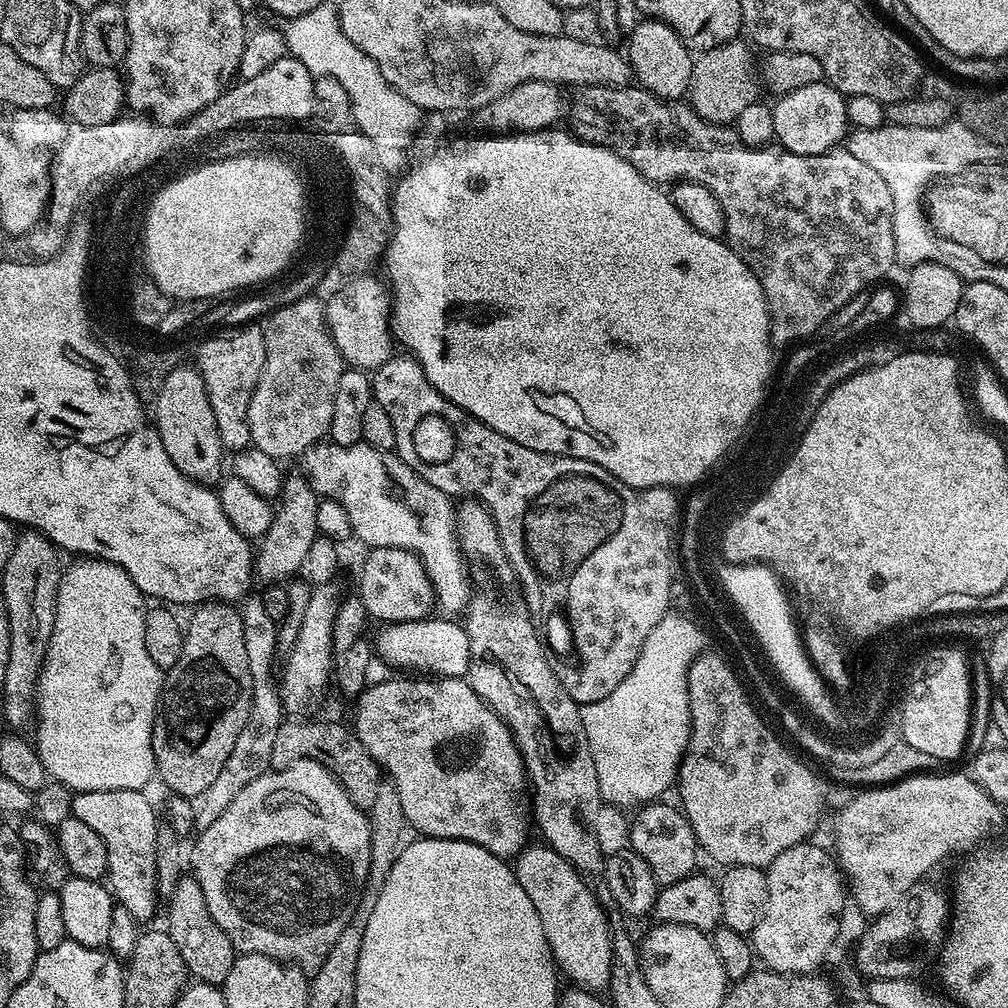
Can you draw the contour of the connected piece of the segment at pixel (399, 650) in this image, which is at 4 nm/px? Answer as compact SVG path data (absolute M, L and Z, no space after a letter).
M425 618L414 623L385 625L379 634L374 648L377 655L391 667L412 668L420 674L429 674L436 678L461 679L467 675L466 670L472 658L467 629L450 622L448 618Z

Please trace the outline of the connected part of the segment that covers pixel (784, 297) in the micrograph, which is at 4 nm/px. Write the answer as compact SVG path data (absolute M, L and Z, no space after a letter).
M589 84L581 87L576 96L576 101L570 104L570 120L572 125L570 131L577 140L585 141L589 144L597 144L610 151L618 153L630 166L634 166L651 184L657 186L671 186L681 180L698 182L698 186L706 186L724 211L724 236L729 248L733 248L742 258L742 262L760 280L760 285L764 291L764 296L768 300L768 310L770 313L770 323L772 326L772 338L782 338L782 330L806 330L806 314L831 314L833 317L842 310L851 299L865 290L871 289L888 271L896 260L896 243L892 233L892 199L882 180L882 176L871 166L861 159L854 158L847 147L837 146L831 148L829 152L822 153L821 156L803 156L794 154L790 150L779 146L769 146L767 148L751 148L746 146L738 138L735 127L723 124L707 124L688 102L669 102L661 100L658 96L653 96L651 92L639 86L625 86L622 88L609 88L606 84Z

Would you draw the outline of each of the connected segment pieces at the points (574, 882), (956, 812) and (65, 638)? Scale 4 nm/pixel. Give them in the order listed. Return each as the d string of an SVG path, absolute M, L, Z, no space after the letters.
M547 846L525 847L514 864L522 890L534 902L552 958L561 973L572 979L575 987L588 994L600 994L612 977L612 928L591 890L584 888L581 877L570 861Z
M956 772L950 773L949 776L936 775L940 774L915 774L887 786L876 786L871 790L861 791L864 793L862 793L861 796L854 797L853 800L841 810L840 817L836 820L837 849L835 848L835 851L838 853L838 864L842 869L843 875L846 877L846 884L850 889L851 903L853 900L853 902L868 915L868 918L881 916L886 910L894 908L898 901L903 900L905 896L909 895L909 893L925 879L923 876L926 875L927 872L951 850L951 848L972 848L983 838L983 836L990 835L1000 824L1000 812L1002 812L1001 805L995 804L993 800L989 798L987 791L981 788L979 783L977 783L971 775L969 775L970 777L959 776Z
M80 558L77 561L60 577L54 630L34 700L38 724L40 720L34 747L49 777L73 793L144 790L154 780L156 772L152 727L158 724L158 709L166 679L165 673L146 651L146 597L126 569L109 560Z

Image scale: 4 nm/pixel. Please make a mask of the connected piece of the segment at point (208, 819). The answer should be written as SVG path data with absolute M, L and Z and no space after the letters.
M249 599L243 605L242 615L246 638L246 662L250 662L250 678L252 679L252 709L248 725L238 736L238 742L234 744L230 758L226 758L226 766L222 766L218 778L214 778L213 784L205 790L199 801L196 808L195 827L200 830L214 826L214 822L218 822L226 806L230 806L230 802L238 798L240 791L250 786L254 778L264 775L272 768L270 750L274 750L274 738L278 738L278 730L286 720L286 711L281 704L281 691L277 686L278 680L276 676L272 677L272 667L276 664L276 656L278 657L276 646L278 624L275 619L272 621L272 616L264 609L262 601L251 600Z

